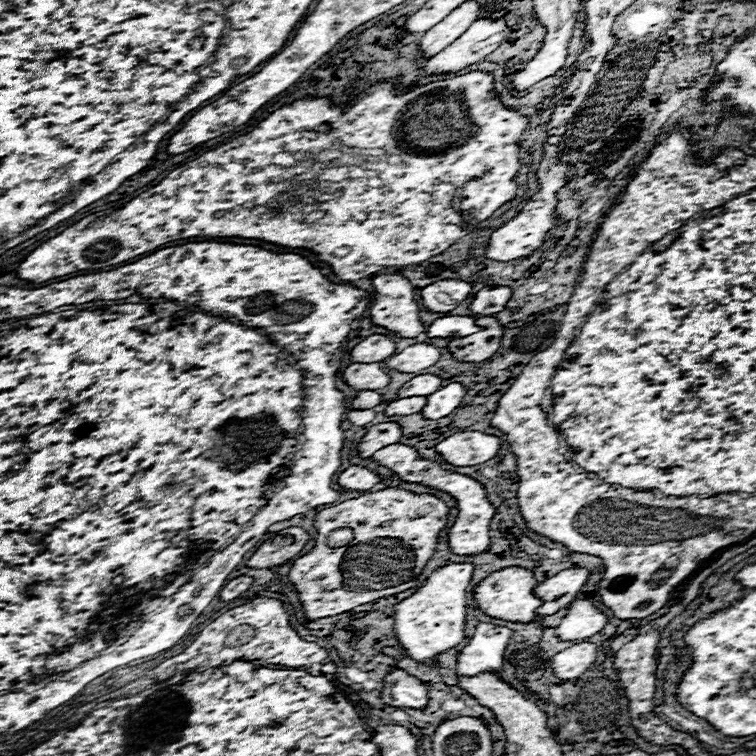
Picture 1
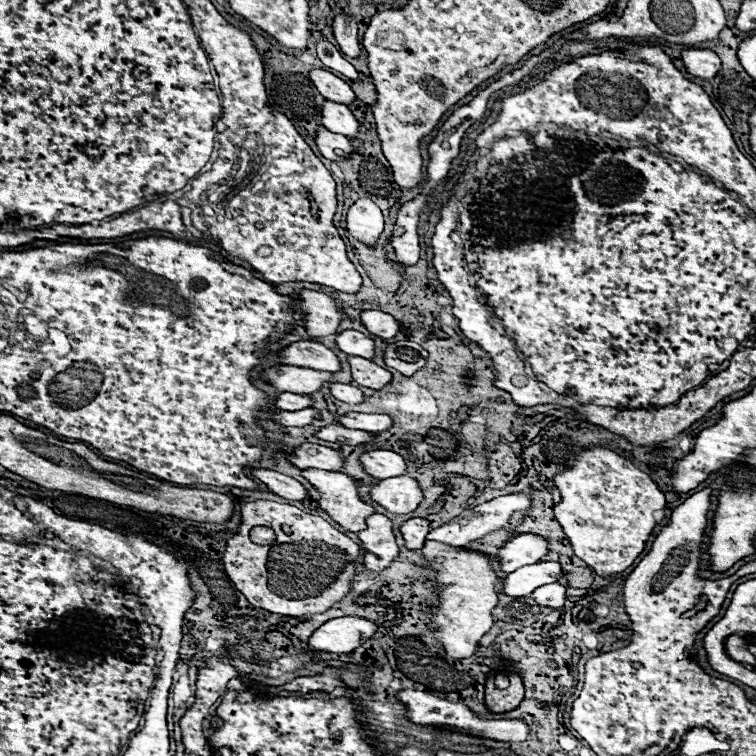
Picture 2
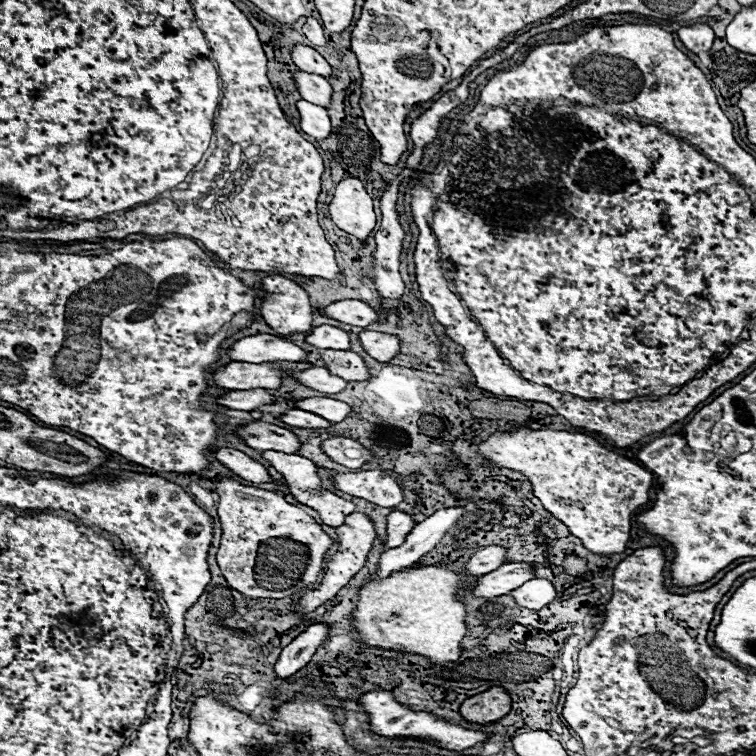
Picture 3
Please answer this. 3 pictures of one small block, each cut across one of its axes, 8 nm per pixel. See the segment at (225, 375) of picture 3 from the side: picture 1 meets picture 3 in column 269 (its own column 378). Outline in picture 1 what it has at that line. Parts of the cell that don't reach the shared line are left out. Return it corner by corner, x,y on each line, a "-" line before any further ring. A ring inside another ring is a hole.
350,364
344,370
344,380
348,386
352,386
356,392
360,390
380,390
390,384
390,376
384,368
384,364

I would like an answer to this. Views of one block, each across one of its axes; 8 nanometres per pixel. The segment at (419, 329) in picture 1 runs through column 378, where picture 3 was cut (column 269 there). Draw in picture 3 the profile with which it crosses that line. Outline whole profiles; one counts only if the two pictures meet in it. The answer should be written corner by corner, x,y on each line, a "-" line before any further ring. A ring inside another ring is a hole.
272,274
262,278
264,298
260,316
276,334
298,334
312,330
312,306
308,294
292,280

